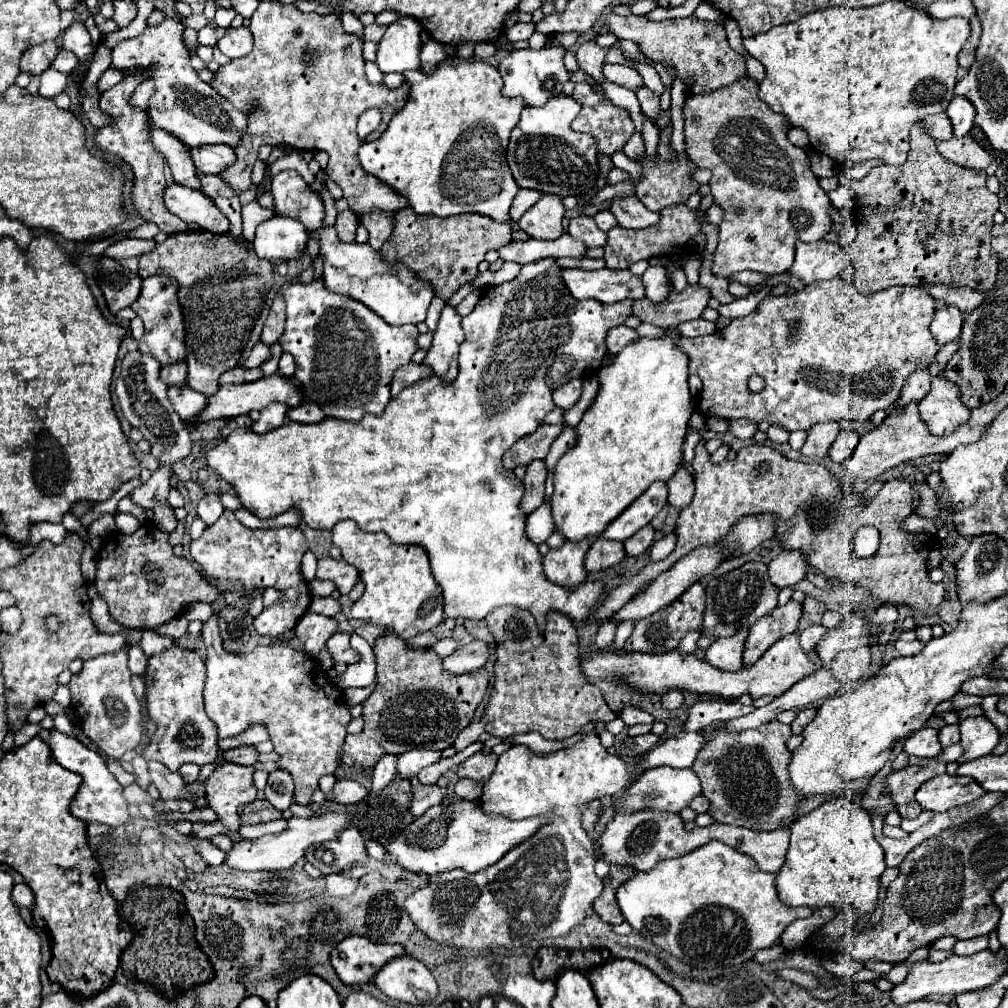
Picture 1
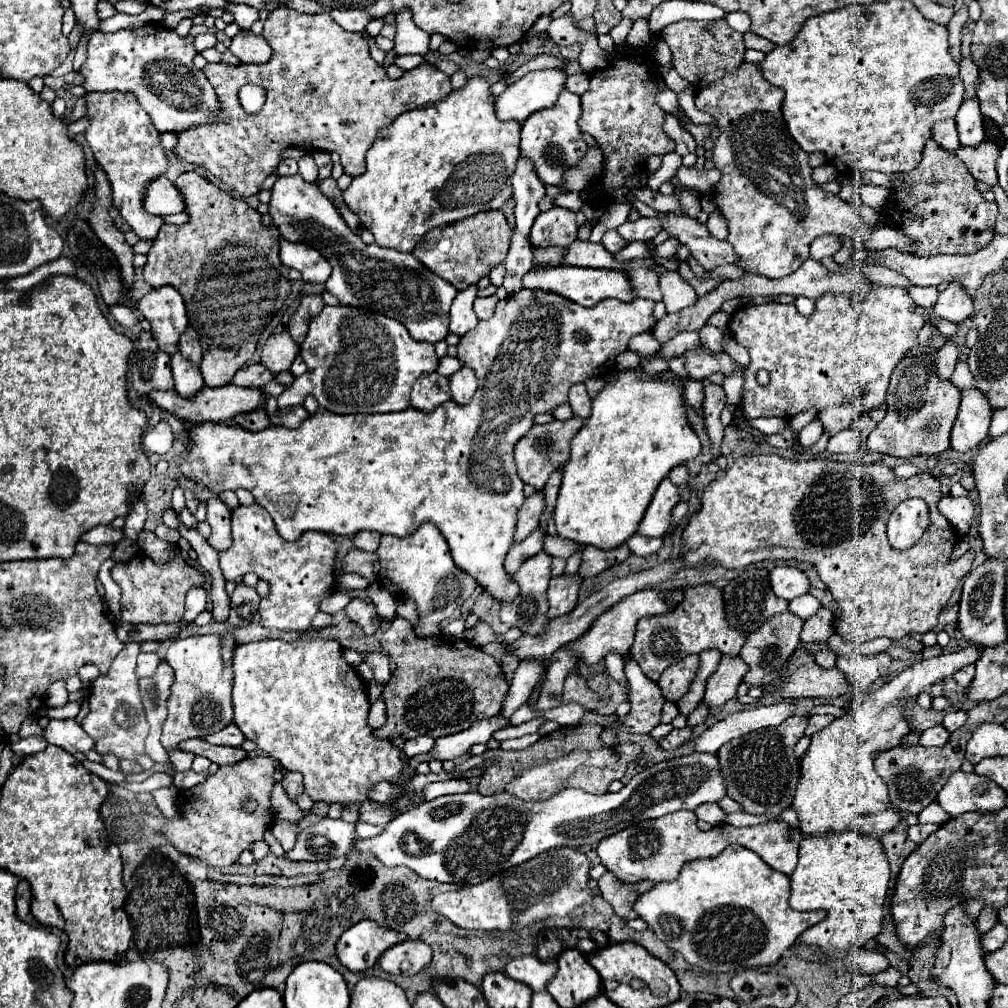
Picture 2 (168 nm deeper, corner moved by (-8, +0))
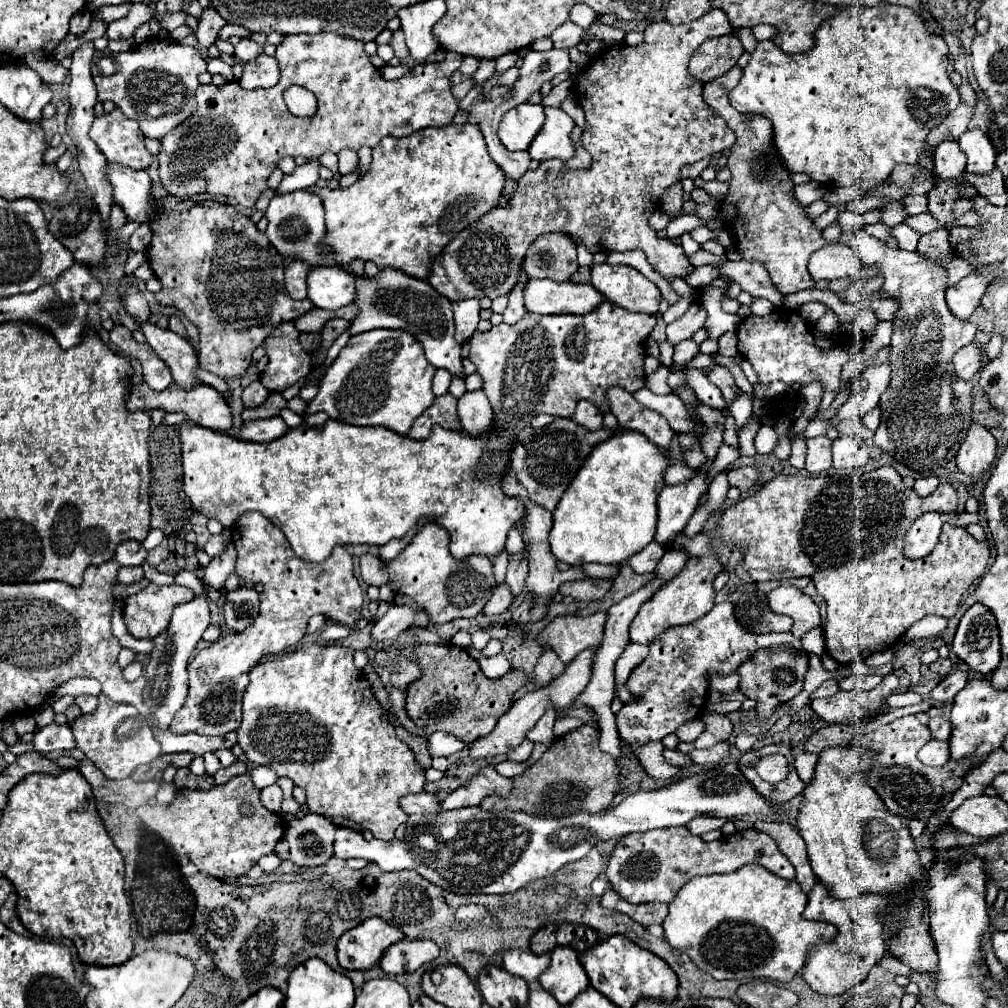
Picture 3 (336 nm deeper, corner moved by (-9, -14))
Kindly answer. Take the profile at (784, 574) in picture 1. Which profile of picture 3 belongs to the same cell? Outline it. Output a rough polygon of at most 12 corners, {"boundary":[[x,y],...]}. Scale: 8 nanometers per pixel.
{"boundary":[[796,587],[768,593],[768,607],[794,619],[792,633],[820,627],[816,603]]}

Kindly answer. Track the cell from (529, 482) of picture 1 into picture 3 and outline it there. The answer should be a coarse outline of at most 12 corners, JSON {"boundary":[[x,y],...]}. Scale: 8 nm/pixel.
{"boundary":[[512,555],[504,583],[514,599],[528,577],[528,555]]}

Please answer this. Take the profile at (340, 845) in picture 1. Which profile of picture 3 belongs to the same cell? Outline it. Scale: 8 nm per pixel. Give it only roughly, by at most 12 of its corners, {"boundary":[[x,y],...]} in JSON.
{"boundary":[[316,813],[284,833],[300,867],[332,857],[336,825]]}

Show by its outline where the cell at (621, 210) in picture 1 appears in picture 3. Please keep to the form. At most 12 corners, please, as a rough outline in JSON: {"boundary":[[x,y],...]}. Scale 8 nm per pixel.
{"boundary":[[728,261],[722,275],[774,307],[784,305],[762,263]]}

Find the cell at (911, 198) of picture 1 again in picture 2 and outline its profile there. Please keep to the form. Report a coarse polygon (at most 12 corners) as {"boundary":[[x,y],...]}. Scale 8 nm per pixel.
{"boundary":[[933,139],[879,213],[911,255],[991,243],[997,203]]}

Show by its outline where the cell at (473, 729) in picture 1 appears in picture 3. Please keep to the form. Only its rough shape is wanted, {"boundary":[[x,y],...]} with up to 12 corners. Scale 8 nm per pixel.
{"boundary":[[548,647],[534,667],[536,685],[560,677],[564,663]]}

